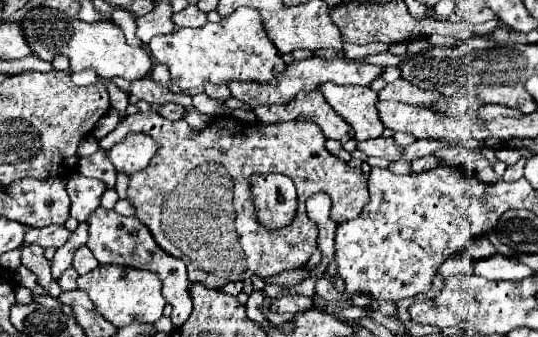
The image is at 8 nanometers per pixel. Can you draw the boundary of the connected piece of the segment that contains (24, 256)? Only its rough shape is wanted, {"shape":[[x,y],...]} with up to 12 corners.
{"shape":[[39,245],[21,247],[21,263],[47,295],[59,297],[57,279]]}

